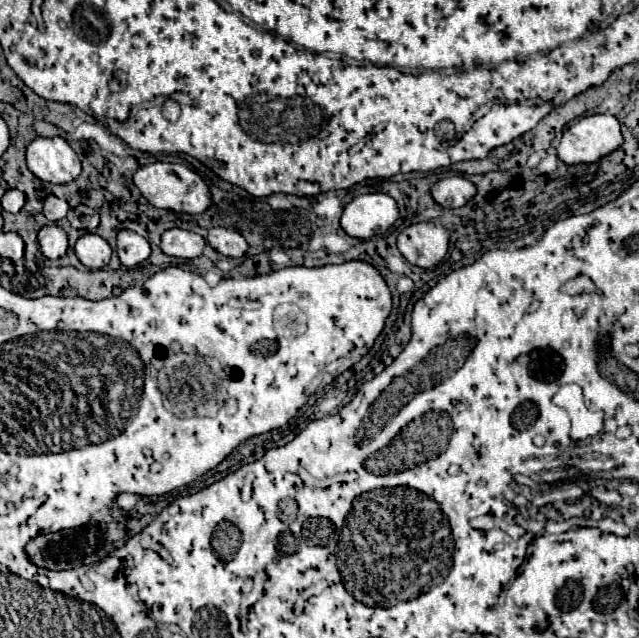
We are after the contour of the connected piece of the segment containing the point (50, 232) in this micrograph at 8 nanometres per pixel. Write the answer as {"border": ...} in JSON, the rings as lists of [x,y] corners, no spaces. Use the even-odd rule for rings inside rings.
{"border":[[[51,224],[51,226],[43,226],[39,230],[39,244],[41,244],[41,252],[51,258],[57,260],[61,256],[65,256],[67,252],[67,234],[63,228]]]}

